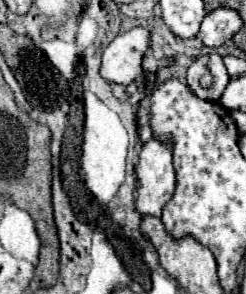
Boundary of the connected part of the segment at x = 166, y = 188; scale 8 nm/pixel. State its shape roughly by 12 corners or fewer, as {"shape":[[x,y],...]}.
{"shape":[[152,138],[136,166],[138,210],[160,216],[176,190],[172,140]]}

